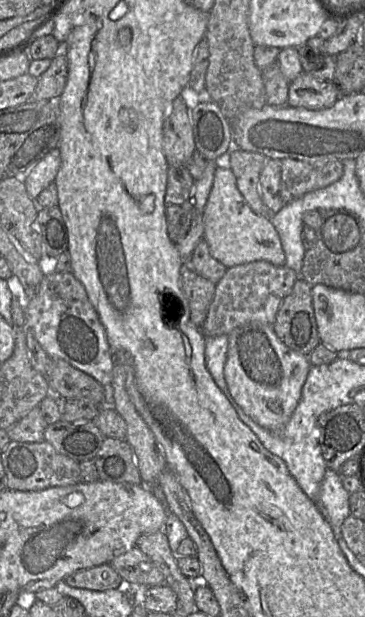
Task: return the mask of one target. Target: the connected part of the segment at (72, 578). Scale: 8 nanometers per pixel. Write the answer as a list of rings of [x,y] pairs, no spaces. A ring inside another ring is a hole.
[[[110,563],[78,570],[67,576],[64,582],[71,587],[95,591],[122,589],[125,586],[123,579],[118,575]]]

